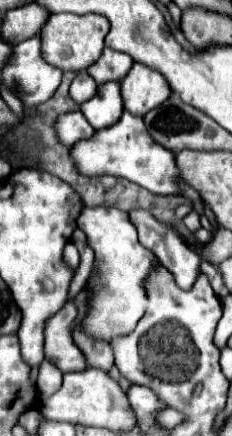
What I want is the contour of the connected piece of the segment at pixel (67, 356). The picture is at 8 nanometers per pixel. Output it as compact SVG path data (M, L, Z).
M67 302L61 312L57 312L45 328L45 358L51 360L61 372L85 370L85 356L81 356L79 348L73 344L71 328L77 318L77 308L73 302Z

